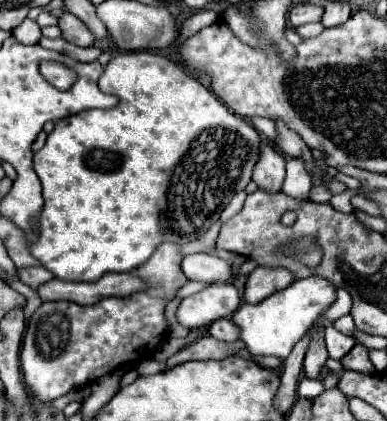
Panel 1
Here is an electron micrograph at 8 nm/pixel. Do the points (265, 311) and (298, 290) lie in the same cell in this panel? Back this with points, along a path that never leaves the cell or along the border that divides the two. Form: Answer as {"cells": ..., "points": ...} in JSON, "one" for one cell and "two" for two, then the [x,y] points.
{"cells":"one","points":[[283,307]]}

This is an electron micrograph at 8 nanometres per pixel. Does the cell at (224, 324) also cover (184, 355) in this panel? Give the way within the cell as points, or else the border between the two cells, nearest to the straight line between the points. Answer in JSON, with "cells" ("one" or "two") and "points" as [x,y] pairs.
{"cells":"two","points":[[206,332],[212,338],[218,339],[219,341],[224,341],[225,343],[233,343],[233,341],[238,340]]}

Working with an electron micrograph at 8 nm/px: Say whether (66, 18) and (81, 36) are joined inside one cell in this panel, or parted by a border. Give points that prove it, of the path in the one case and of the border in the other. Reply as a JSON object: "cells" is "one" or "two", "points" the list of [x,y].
{"cells":"one","points":[[75,27]]}

